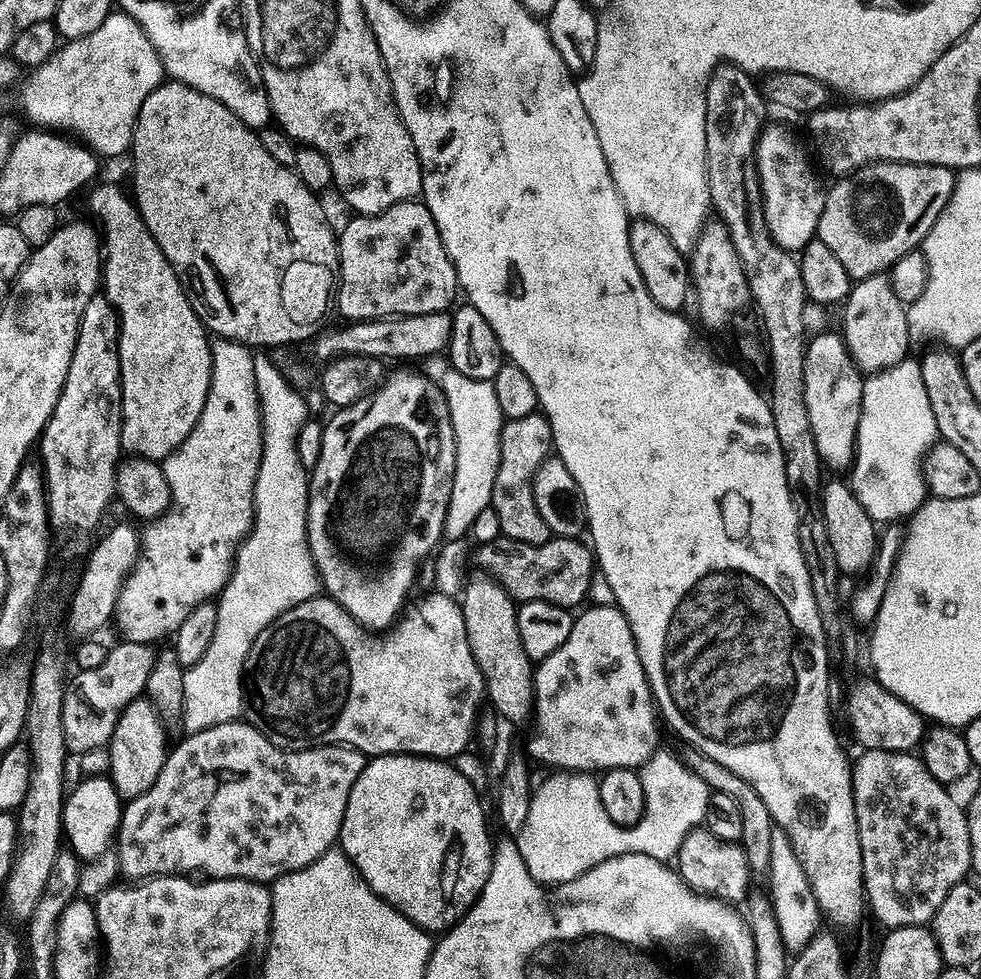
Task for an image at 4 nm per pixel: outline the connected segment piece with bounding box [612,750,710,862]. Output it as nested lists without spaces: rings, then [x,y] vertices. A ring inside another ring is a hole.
[[[657,750],[639,769],[642,790],[646,794],[644,817],[631,828],[623,828],[620,836],[612,840],[624,854],[646,854],[655,860],[671,861],[680,851],[688,832],[705,823],[708,815],[710,789],[695,769],[679,760],[672,752]]]

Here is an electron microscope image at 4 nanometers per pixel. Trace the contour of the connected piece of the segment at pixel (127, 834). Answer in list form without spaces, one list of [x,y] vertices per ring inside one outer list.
[[[233,722],[231,724],[219,724],[218,726],[210,726],[201,732],[193,732],[183,737],[185,740],[180,745],[173,747],[168,755],[164,758],[164,765],[158,774],[158,778],[150,786],[150,790],[146,790],[141,796],[135,796],[134,799],[127,801],[123,805],[122,815],[120,818],[120,826],[118,831],[118,851],[120,854],[120,870],[126,877],[136,876],[132,878],[151,878],[154,876],[174,876],[177,874],[196,874],[192,872],[200,871],[205,872],[203,875],[208,878],[215,878],[217,880],[254,880],[257,882],[271,882],[277,880],[279,876],[285,876],[288,872],[293,872],[299,868],[310,866],[310,862],[317,860],[322,853],[328,851],[339,841],[340,827],[342,826],[342,818],[346,814],[346,802],[350,798],[350,790],[354,790],[354,782],[358,782],[358,774],[362,774],[366,763],[365,753],[360,752],[357,748],[351,746],[341,746],[338,744],[329,744],[322,748],[303,748],[301,752],[289,752],[286,748],[279,748],[274,746],[274,742],[267,740],[253,724],[247,722]]]

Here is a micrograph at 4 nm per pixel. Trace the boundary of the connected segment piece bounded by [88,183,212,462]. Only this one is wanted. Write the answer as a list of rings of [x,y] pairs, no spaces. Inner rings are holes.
[[[97,183],[91,189],[93,192],[88,196],[88,208],[100,219],[100,224],[104,227],[104,236],[102,232],[102,292],[108,303],[115,309],[118,317],[116,355],[120,359],[120,402],[118,405],[121,414],[120,447],[129,457],[160,462],[167,458],[188,437],[190,430],[194,430],[194,422],[198,422],[198,414],[202,414],[202,406],[206,406],[206,394],[210,390],[210,374],[212,373],[210,333],[192,308],[192,303],[188,301],[187,292],[185,292],[183,285],[176,277],[176,272],[168,265],[168,259],[161,254],[160,248],[148,233],[147,228],[144,226],[144,220],[140,217],[139,210],[136,209],[135,203],[126,195],[125,189],[123,192],[116,184],[99,184]]]

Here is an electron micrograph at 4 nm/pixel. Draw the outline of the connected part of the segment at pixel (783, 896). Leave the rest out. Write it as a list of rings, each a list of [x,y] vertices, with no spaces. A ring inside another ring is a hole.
[[[773,827],[772,830],[771,880],[772,913],[778,922],[778,930],[782,934],[784,949],[789,954],[801,952],[816,936],[817,932],[821,931],[820,919],[822,919],[822,913],[816,901],[816,894],[806,876],[806,870],[800,865],[796,857],[796,851],[792,848],[790,838],[781,828],[777,827]]]

